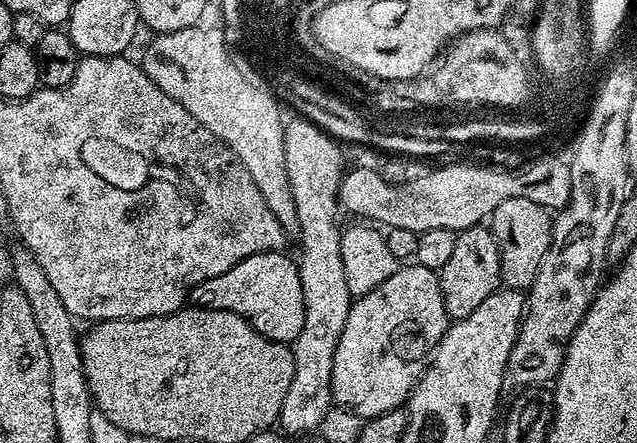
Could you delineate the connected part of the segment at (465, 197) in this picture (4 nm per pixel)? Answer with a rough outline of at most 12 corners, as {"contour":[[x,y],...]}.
{"contour":[[571,162],[448,165],[401,184],[375,166],[345,172],[357,218],[457,233],[508,198],[569,203]]}

